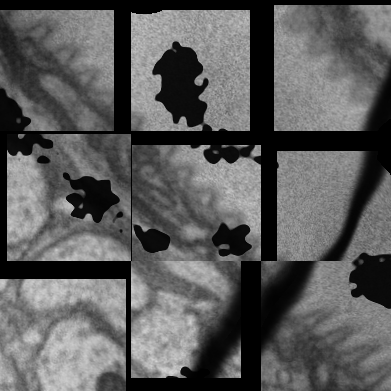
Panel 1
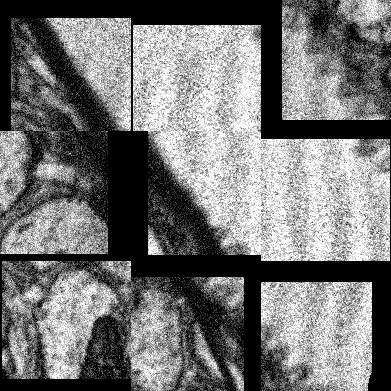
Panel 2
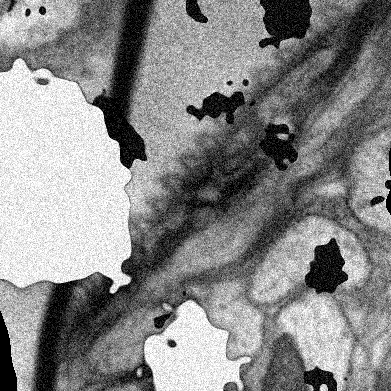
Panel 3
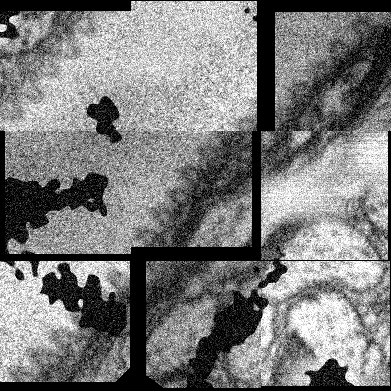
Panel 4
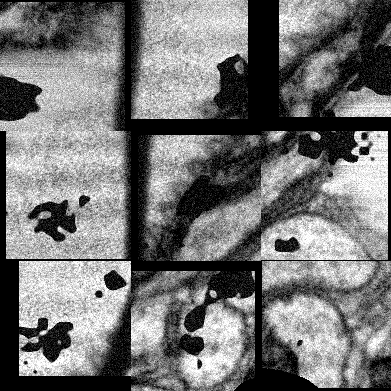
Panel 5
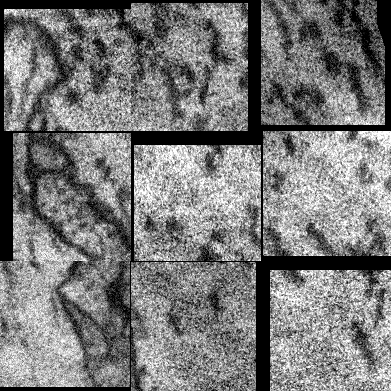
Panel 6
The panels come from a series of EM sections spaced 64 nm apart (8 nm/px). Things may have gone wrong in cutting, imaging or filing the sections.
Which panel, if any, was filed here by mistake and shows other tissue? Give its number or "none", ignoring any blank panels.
6

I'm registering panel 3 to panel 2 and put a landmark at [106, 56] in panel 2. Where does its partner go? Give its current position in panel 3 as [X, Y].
[249, 20]

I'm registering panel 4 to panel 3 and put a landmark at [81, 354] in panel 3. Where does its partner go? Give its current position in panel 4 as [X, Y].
[108, 350]

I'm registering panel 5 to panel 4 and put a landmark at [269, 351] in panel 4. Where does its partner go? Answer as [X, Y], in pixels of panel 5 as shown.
[240, 363]

